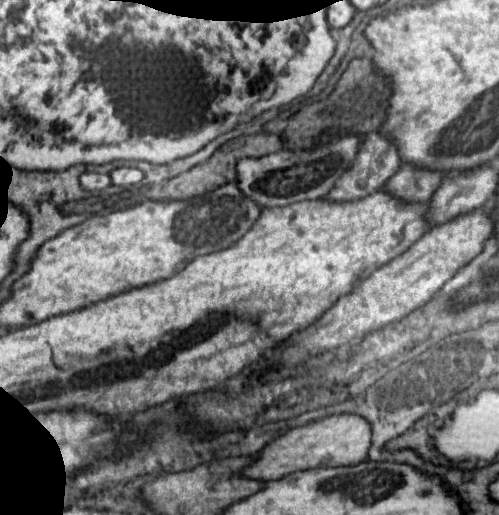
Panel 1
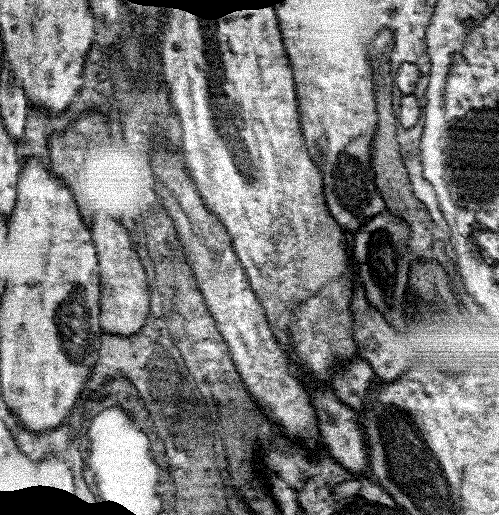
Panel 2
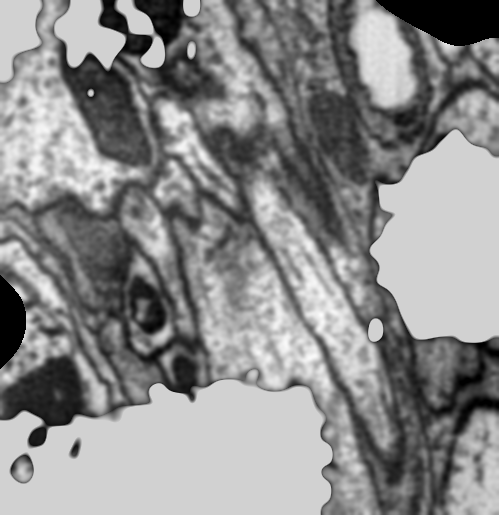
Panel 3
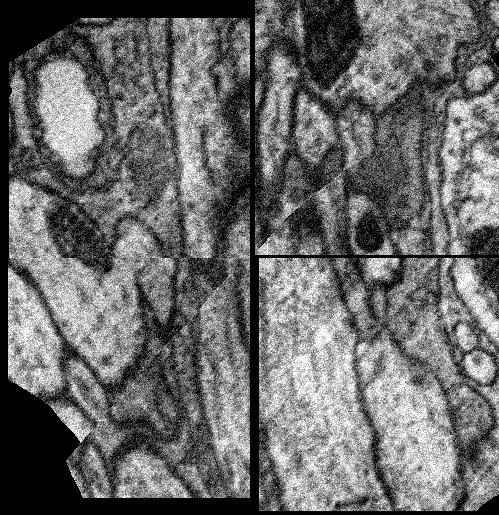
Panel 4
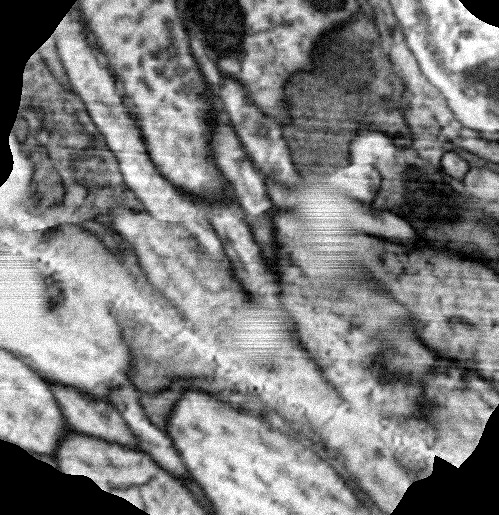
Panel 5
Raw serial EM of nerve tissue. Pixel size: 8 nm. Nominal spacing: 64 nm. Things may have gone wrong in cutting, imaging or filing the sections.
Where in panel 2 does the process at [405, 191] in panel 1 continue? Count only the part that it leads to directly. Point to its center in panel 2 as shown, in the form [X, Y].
[350, 383]

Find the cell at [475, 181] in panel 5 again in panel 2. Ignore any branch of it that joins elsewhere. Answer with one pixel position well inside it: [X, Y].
[408, 75]

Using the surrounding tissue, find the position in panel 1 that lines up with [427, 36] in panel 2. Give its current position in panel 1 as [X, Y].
[47, 166]

